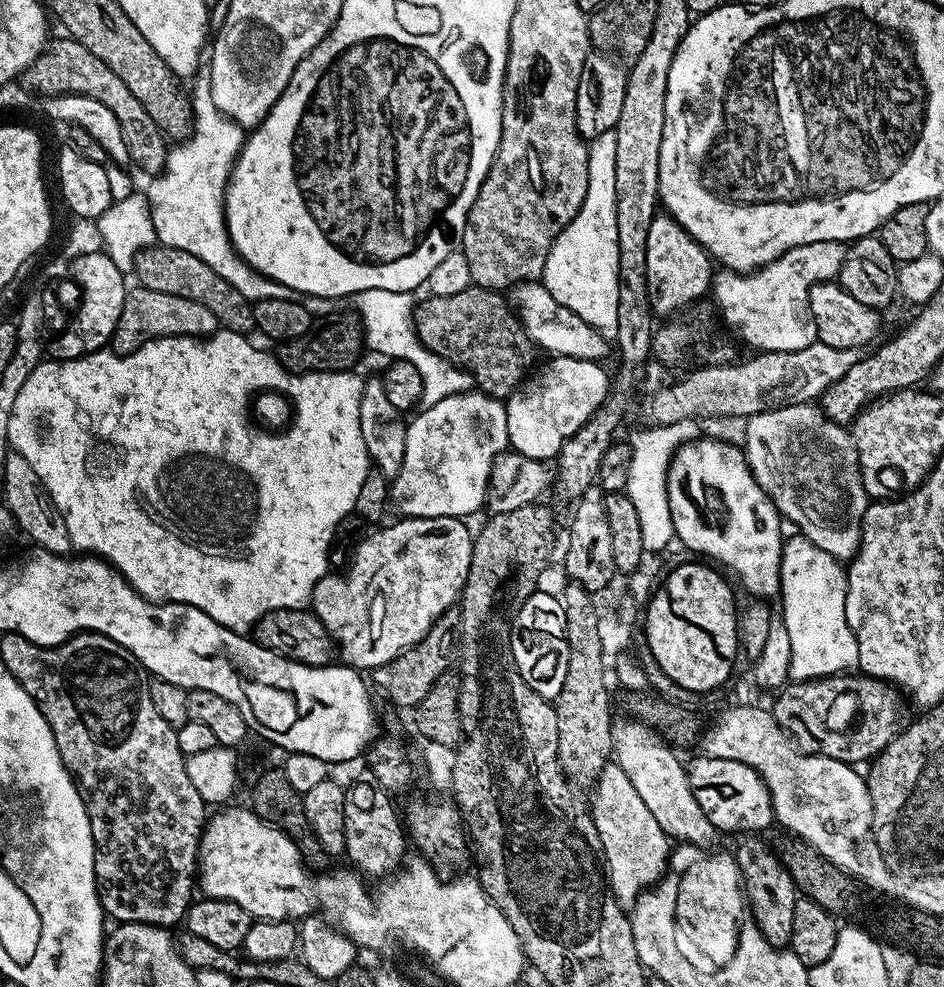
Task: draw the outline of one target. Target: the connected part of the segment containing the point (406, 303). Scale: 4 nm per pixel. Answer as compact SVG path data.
M375 288L357 292L352 303L355 304L353 307L361 318L367 347L386 346L388 357L410 362L421 375L424 375L424 368L448 368L448 372L453 372L456 368L448 360L429 351L417 338L415 323L412 321L416 300L411 293Z

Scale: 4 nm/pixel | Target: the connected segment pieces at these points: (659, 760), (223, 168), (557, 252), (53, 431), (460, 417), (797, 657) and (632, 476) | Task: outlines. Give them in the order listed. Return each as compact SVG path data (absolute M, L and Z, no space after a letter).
M627 718L612 729L612 750L614 763L630 778L634 790L646 802L650 814L654 814L658 826L676 842L685 844L711 845L711 840L718 836L716 827L702 814L702 806L694 802L690 790L687 767L675 756L677 753L666 743L659 732L653 731L647 724L641 724L635 718Z
M206 68L197 71L192 83L190 114L194 116L197 130L192 136L190 134L185 140L169 147L165 167L153 177L154 182L148 183L144 189L156 239L163 247L180 249L202 258L249 302L264 300L274 294L273 283L253 273L249 265L237 257L228 237L223 213L224 194L231 179L231 171L246 139L244 130L217 110Z
M615 131L600 134L589 141L587 174L589 176L588 190L583 205L578 214L573 218L566 229L558 234L558 238L551 247L550 254L546 258L546 266L542 283L546 290L566 310L577 315L582 322L586 322L591 328L597 328L602 333L615 333L618 326L618 296L619 296L619 238L617 200L614 186L616 174L616 140Z
M217 330L210 336L159 336L156 340L146 342L137 352L131 352L129 356L118 356L111 350L89 352L86 356L80 356L77 360L53 360L45 359L26 378L22 390L18 390L18 398L14 398L12 413L8 419L8 442L15 451L30 462L30 466L38 474L38 478L46 486L46 490L52 495L52 501L58 506L62 518L66 522L66 530L70 534L73 545L77 549L85 548L85 553L95 554L111 564L117 572L127 578L128 583L136 589L140 595L153 602L171 602L173 604L189 604L198 610L202 610L214 622L226 626L231 632L247 633L267 612L273 612L279 608L304 608L312 599L312 591L316 583L323 576L329 575L328 547L332 544L332 535L336 527L349 515L353 515L358 502L358 490L362 490L362 482L370 474L370 459L368 447L364 441L364 435L360 429L360 399L364 393L364 380L356 377L355 371L351 372L287 372L276 359L271 351L263 352L255 348L248 341L249 337L242 332L229 332Z
M469 390L417 411L411 419L407 421L402 466L390 484L390 500L396 503L399 515L468 518L471 512L483 509L496 457L509 447L504 404L485 392Z
M799 534L785 539L780 554L780 595L779 603L784 603L782 619L788 631L788 649L790 650L789 677L793 681L820 680L824 677L839 677L847 673L847 668L858 665L858 642L846 622L846 590L848 574L845 565L835 560L826 550L814 546Z
M683 420L670 425L652 424L648 429L640 430L628 438L630 455L625 492L638 510L642 542L647 553L660 552L675 539L675 536L668 532L668 528L673 526L668 500L668 471L677 448L697 435L694 426L694 420Z

